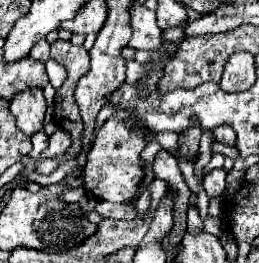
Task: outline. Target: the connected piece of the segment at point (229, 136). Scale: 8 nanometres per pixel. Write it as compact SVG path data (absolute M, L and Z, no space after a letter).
M230 125L216 127L214 129L214 137L216 137L216 141L220 141L220 143L224 143L228 147L234 147L236 145L236 133L234 133L234 129Z

